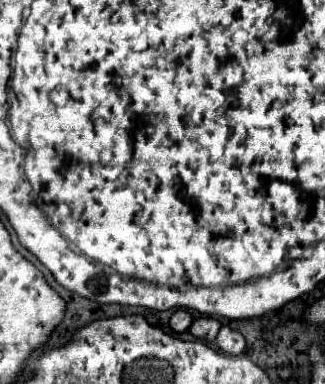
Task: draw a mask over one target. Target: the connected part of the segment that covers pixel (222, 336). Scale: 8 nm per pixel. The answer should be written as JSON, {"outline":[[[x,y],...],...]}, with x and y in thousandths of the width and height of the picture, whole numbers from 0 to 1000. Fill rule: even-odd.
{"outline":[[[680,852],[668,883],[662,883],[668,904],[680,914],[692,914],[698,924],[742,924],[754,909],[754,883],[735,862],[711,857],[711,852]]]}

